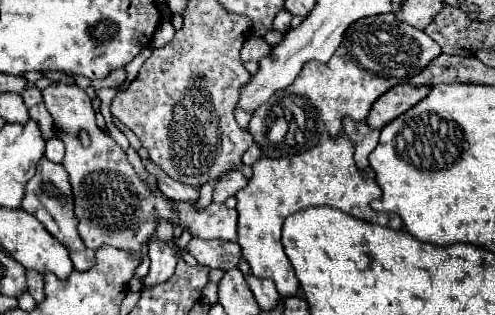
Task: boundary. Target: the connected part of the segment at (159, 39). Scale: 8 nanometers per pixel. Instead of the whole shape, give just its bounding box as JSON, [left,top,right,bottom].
[152,22,176,48]

